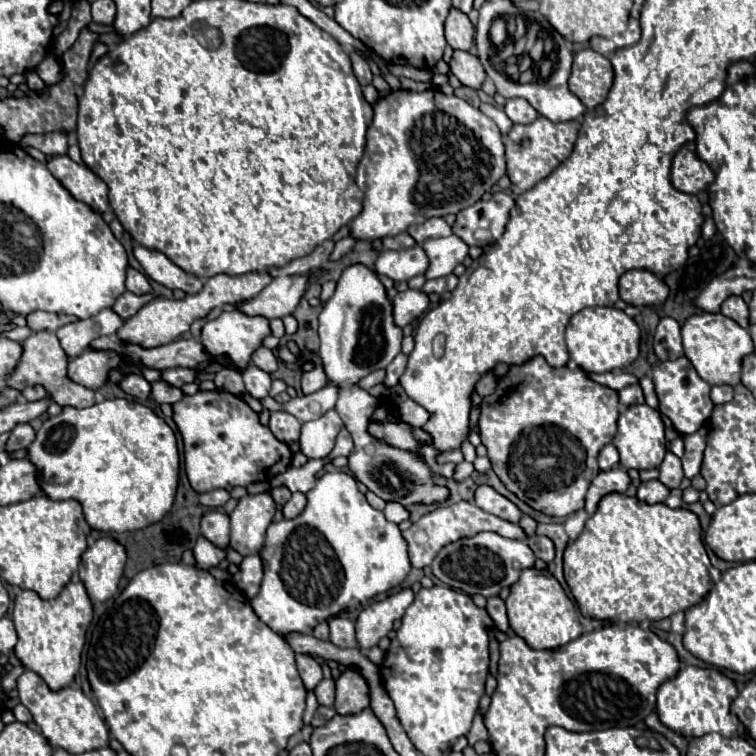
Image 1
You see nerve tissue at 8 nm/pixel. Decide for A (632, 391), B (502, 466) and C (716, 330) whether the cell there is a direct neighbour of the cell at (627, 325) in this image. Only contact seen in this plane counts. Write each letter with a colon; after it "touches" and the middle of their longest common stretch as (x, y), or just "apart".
A: apart
B: touches (582, 368)
C: apart

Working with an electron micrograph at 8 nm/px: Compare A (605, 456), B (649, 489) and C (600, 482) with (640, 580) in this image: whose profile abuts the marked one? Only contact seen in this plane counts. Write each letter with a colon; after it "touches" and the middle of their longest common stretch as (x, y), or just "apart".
A: apart
B: touches (648, 503)
C: touches (602, 497)

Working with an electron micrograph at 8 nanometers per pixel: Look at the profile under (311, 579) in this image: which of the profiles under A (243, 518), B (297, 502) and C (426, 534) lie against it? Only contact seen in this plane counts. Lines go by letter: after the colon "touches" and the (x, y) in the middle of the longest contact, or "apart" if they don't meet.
A: touches (264, 538)
B: touches (301, 512)
C: touches (407, 549)

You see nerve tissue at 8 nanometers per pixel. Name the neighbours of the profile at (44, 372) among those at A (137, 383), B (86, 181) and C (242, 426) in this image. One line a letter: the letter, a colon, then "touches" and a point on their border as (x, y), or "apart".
A: apart
B: apart
C: apart

